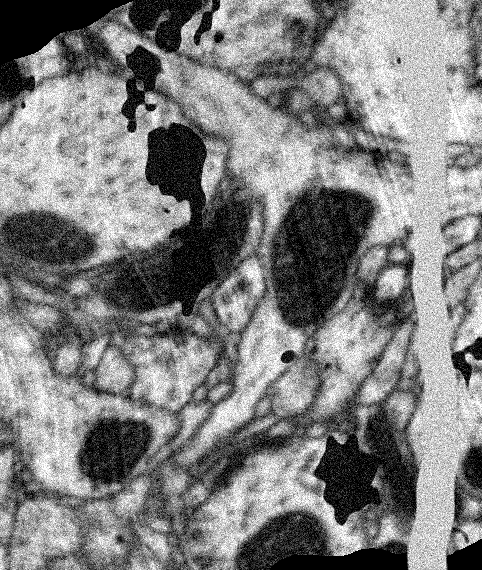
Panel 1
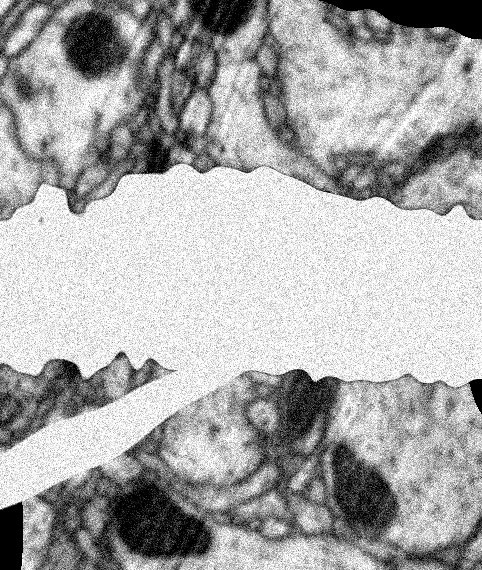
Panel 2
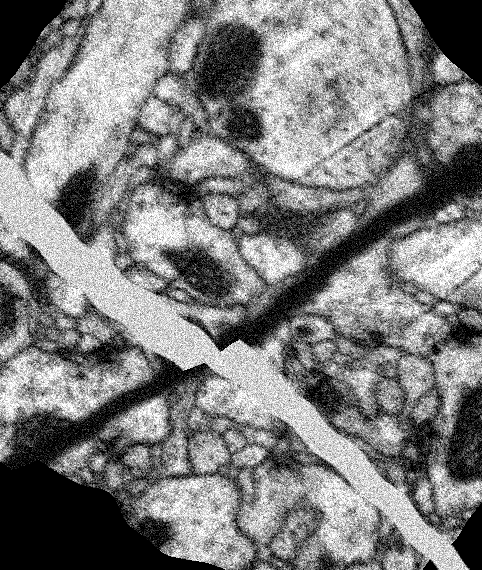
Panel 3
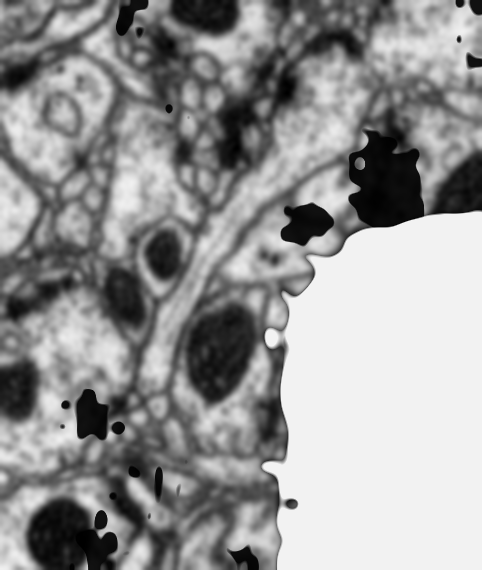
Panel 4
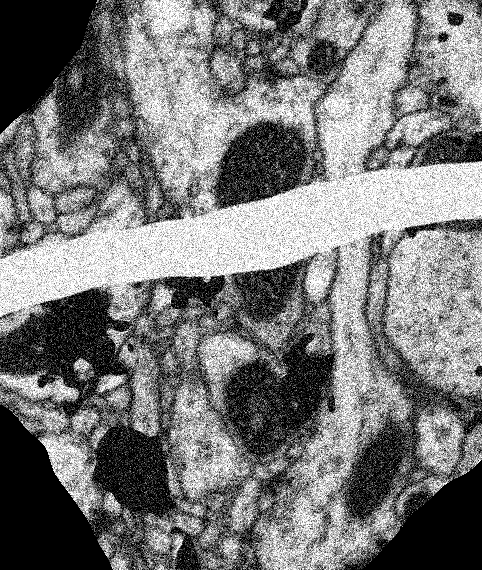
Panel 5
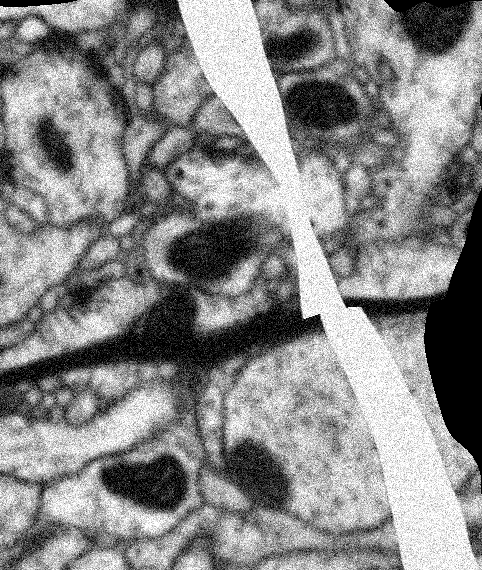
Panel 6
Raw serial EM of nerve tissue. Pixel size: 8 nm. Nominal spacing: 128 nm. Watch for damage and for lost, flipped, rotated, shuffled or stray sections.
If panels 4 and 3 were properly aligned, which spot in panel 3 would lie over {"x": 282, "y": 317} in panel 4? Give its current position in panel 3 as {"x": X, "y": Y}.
{"x": 277, "y": 249}

